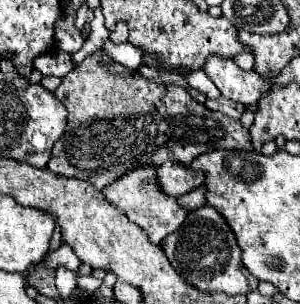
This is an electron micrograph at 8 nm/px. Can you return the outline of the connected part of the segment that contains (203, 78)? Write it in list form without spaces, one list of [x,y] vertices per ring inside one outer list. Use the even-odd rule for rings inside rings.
[[[194,70],[192,72],[192,78],[186,78],[188,84],[196,90],[200,90],[202,94],[206,94],[208,98],[218,98],[220,96],[220,90],[214,86],[214,82],[202,72],[202,70]]]

